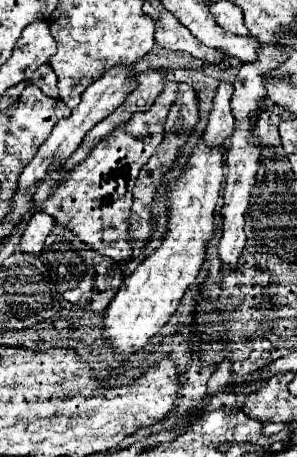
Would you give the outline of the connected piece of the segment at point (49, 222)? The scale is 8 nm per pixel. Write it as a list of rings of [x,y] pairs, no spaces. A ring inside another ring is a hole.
[[[37,212],[31,216],[31,220],[27,222],[27,230],[21,236],[19,242],[19,250],[29,252],[29,254],[41,254],[45,238],[49,236],[51,228],[55,226],[53,218],[45,212]]]

